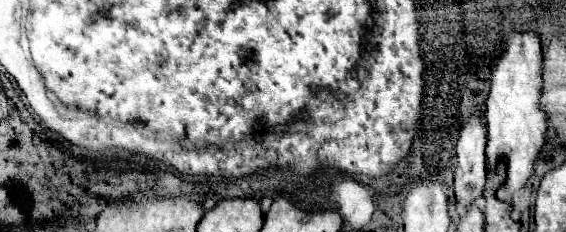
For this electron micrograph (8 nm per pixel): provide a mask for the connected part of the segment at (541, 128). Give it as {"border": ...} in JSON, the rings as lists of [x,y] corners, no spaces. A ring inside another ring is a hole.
{"border":[[[514,32],[508,40],[504,56],[498,60],[492,74],[492,88],[486,100],[486,170],[494,172],[498,160],[506,160],[506,182],[498,186],[496,198],[512,202],[512,196],[526,186],[534,172],[536,158],[544,146],[546,114],[540,106],[542,94],[542,48],[534,32]]]}

